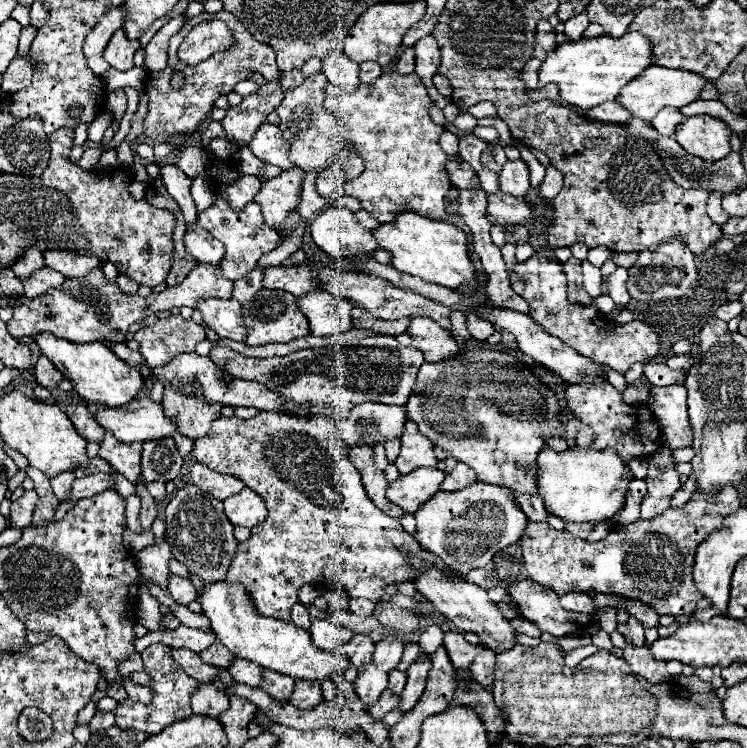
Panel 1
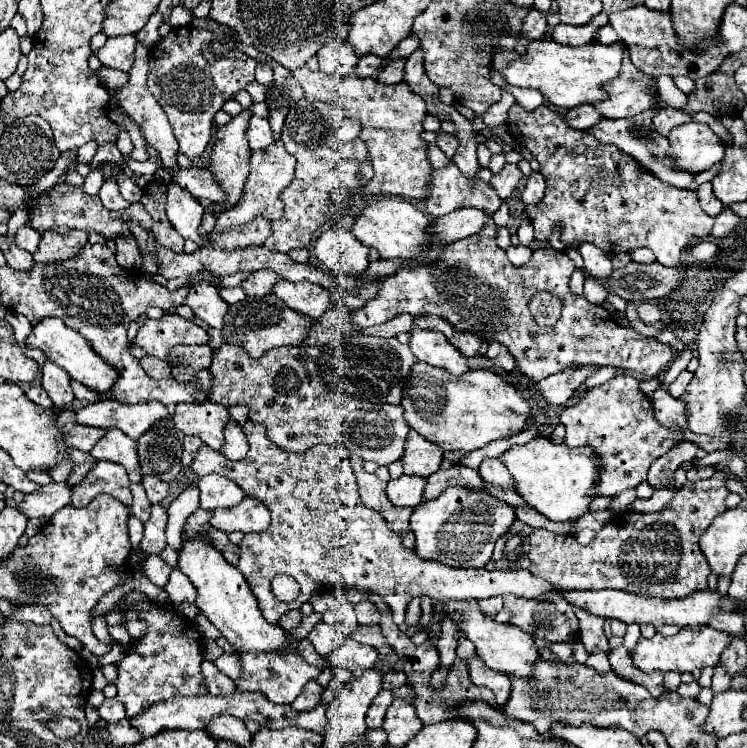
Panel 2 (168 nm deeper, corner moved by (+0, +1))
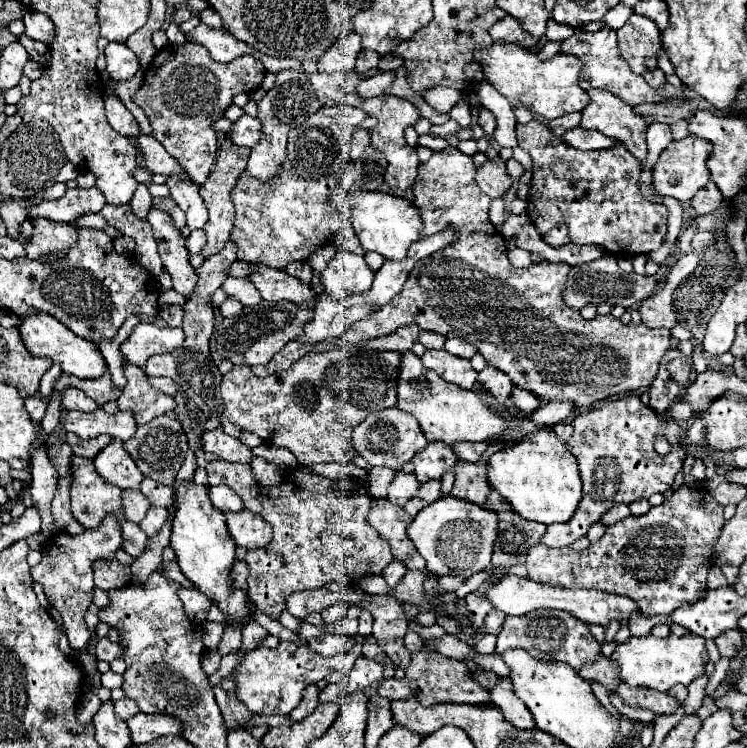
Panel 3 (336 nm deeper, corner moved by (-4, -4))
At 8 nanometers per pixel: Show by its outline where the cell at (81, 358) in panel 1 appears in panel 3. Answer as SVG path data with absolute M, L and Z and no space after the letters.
M30 312L30 316L22 316L18 330L20 330L26 350L32 356L52 358L66 374L72 374L76 378L98 378L106 370L106 362L104 362L104 356L100 354L98 346L94 342L88 342L88 340L72 334L54 316L46 316L44 312Z

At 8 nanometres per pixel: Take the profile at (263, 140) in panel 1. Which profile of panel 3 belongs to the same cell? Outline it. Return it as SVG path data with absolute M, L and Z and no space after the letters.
M242 114L234 124L232 124L232 130L228 134L228 138L234 142L234 144L240 144L240 146L248 146L252 148L254 144L258 144L262 136L262 126L260 126L260 120L258 118L252 118L248 114Z

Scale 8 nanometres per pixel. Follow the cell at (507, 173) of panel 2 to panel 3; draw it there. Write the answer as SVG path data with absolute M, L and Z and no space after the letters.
M502 158L486 160L482 168L476 170L476 184L482 192L486 192L490 198L500 198L508 192L512 186L512 178L508 176L506 164Z

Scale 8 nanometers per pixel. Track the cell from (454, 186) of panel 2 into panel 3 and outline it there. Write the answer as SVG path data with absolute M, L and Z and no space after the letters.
M448 146L440 152L434 152L432 158L424 164L418 166L418 180L414 182L414 188L412 188L412 194L414 194L414 206L420 210L420 218L422 218L422 224L424 224L424 230L422 230L422 236L426 236L426 230L442 230L442 228L458 228L460 234L458 234L458 240L450 246L446 246L442 252L434 252L434 256L428 256L426 260L420 260L416 264L414 270L410 270L410 276L402 288L402 292L398 292L398 296L394 296L394 300L390 300L390 304L386 304L386 308L382 308L380 312L360 320L358 324L352 324L346 332L344 332L344 338L350 342L350 344L358 344L358 342L366 342L366 340L372 340L372 338L380 338L380 336L386 336L390 332L396 332L396 328L400 326L408 326L408 324L416 324L420 326L422 330L432 330L432 332L438 332L446 338L464 338L466 342L474 344L476 350L486 358L488 364L494 364L494 368L506 372L512 380L514 386L518 388L524 388L528 392L532 392L534 396L538 396L540 400L544 402L562 402L562 400L570 400L574 402L574 408L576 410L586 410L592 406L592 402L596 400L604 400L604 398L610 398L610 396L620 396L620 394L626 394L626 392L632 392L632 390L638 390L638 388L648 388L652 384L652 380L656 378L656 372L658 372L658 364L664 356L664 352L670 348L670 330L668 328L648 328L644 324L622 324L618 318L614 318L612 314L610 316L596 316L594 320L584 320L580 316L580 312L576 310L570 310L564 300L562 300L562 290L566 288L566 276L568 276L568 270L570 266L568 264L552 264L552 262L534 262L530 264L528 268L520 270L520 268L514 268L508 258L506 258L506 242L502 238L502 234L492 226L492 222L488 220L488 206L490 206L490 198L476 186L474 182L474 164L472 164L472 158L462 154L458 148L454 146Z

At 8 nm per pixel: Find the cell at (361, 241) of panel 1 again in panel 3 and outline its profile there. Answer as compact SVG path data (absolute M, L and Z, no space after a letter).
M338 250L320 278L326 294L342 300L342 296L366 292L374 280L374 272L362 256Z

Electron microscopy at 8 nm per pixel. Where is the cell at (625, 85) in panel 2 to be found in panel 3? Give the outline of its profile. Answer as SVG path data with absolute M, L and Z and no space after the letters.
M588 88L590 104L582 110L582 128L598 130L608 138L620 140L632 154L646 152L644 134L646 122L634 114L632 106L624 104L618 96L599 88Z

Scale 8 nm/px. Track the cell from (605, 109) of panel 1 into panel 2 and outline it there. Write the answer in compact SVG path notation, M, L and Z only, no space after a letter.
M582 105L574 107L566 113L566 123L576 129L590 129L594 123L600 123L602 115L598 115L598 109L594 105Z

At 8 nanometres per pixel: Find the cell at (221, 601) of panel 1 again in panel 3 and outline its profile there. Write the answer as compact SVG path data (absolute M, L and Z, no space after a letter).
M194 482L186 484L172 484L174 488L174 518L172 518L172 536L170 536L170 548L176 552L176 562L182 570L182 574L196 584L200 592L204 592L210 600L218 602L218 606L228 614L228 620L234 620L238 624L246 624L252 620L250 608L246 604L246 594L242 590L236 590L230 586L230 566L234 564L234 552L236 544L230 538L224 514L218 512L208 496L208 486L198 486Z

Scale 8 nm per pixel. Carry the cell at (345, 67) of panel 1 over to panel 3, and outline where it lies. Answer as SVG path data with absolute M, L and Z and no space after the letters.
M356 32L344 36L334 46L330 46L326 54L318 60L318 72L352 72L360 50L360 36Z

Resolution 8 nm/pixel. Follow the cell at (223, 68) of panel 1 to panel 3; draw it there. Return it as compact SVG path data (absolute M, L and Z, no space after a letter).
M186 40L184 44L168 44L156 52L144 74L144 84L132 100L148 116L154 138L162 142L196 184L202 184L208 178L218 152L212 124L224 116L236 94L252 94L262 84L264 76L264 66L254 56L220 64L210 58L202 44Z

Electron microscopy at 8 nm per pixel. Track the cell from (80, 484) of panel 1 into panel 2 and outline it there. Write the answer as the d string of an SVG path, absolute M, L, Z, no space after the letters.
M50 483L44 485L38 493L26 495L22 503L16 503L14 499L6 499L10 507L20 509L26 517L52 517L58 509L68 505L72 499L72 487L68 483Z

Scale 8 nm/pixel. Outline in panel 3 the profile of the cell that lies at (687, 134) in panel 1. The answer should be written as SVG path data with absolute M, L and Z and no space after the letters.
M686 136L682 140L674 140L668 144L668 148L660 154L654 174L652 174L652 184L658 194L662 196L672 196L678 202L688 202L694 198L694 194L710 180L710 170L706 168L706 160L710 156L710 144L702 138Z

